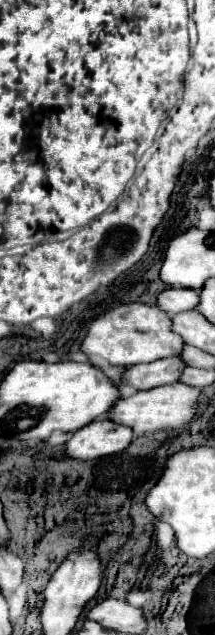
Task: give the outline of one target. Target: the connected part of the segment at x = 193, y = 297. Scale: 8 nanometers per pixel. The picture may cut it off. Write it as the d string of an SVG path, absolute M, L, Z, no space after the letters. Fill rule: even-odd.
M167 288L155 298L155 306L159 306L159 310L163 310L165 314L193 310L197 302L199 302L197 290L187 290L187 288Z

